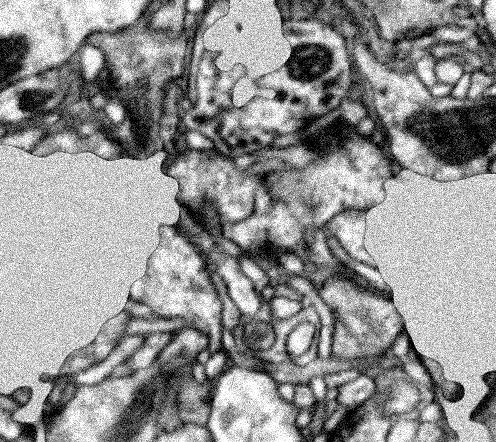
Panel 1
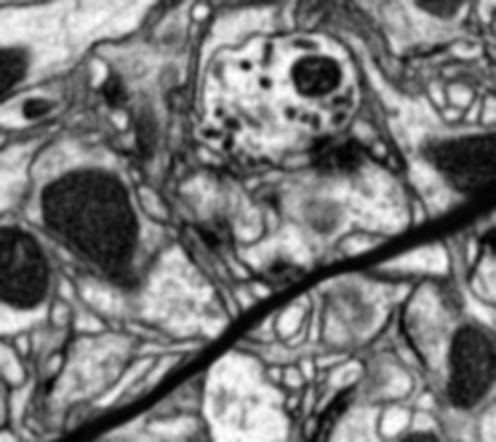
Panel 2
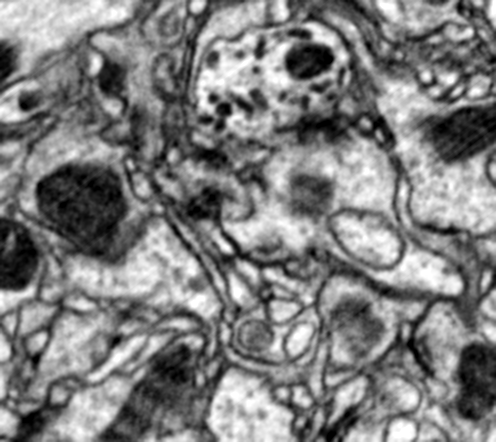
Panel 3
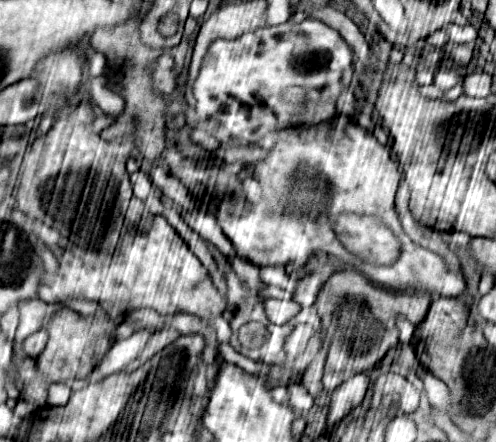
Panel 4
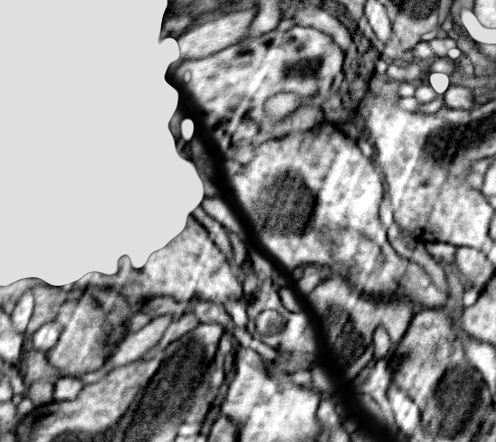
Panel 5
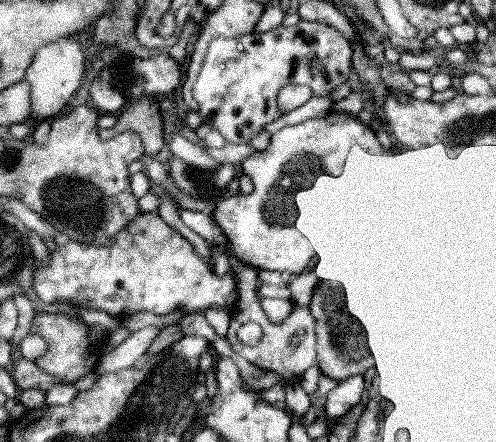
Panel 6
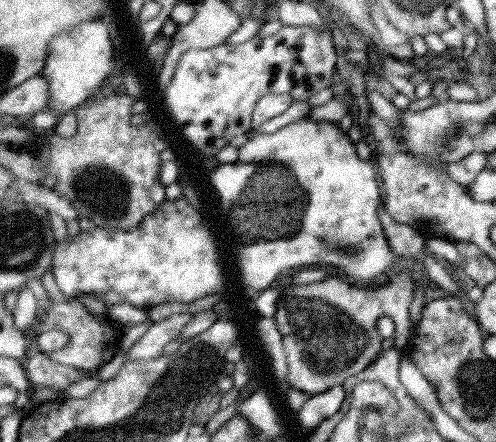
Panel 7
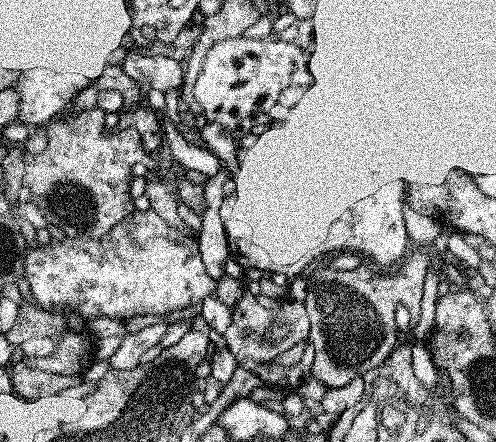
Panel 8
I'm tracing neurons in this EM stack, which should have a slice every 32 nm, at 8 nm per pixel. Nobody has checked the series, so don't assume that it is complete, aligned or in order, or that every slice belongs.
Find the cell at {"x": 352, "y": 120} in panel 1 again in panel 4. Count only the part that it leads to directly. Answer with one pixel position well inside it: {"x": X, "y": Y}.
{"x": 345, "y": 104}

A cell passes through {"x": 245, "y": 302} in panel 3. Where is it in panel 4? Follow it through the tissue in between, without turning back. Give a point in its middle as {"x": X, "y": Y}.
{"x": 237, "y": 294}

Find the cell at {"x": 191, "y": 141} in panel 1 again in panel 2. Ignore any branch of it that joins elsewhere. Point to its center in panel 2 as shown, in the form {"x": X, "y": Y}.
{"x": 208, "y": 159}

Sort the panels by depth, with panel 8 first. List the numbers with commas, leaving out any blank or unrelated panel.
8, 7, 6, 5, 4, 3, 2, 1

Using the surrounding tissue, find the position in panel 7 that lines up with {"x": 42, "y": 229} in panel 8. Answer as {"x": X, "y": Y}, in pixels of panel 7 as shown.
{"x": 69, "y": 217}

